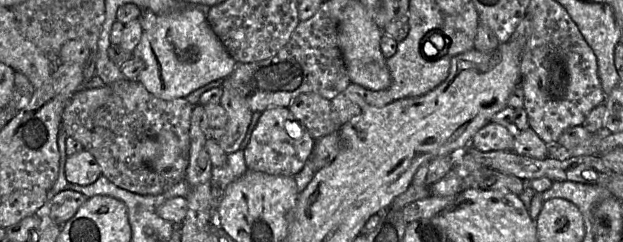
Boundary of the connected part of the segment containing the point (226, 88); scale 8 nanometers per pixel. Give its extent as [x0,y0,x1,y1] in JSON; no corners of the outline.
[218,76,252,155]

